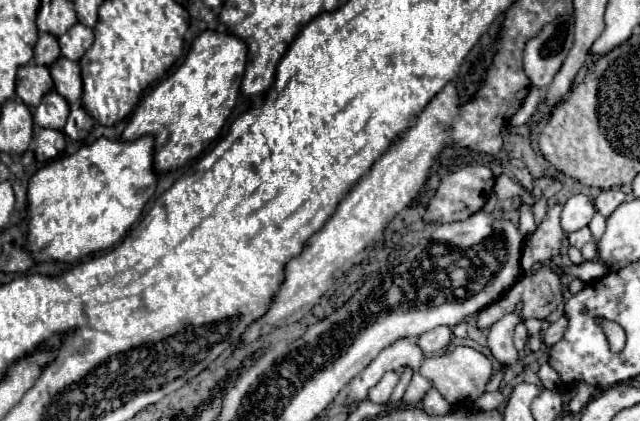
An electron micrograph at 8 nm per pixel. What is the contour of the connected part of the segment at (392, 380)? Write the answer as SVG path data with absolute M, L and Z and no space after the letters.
M395 372L385 374L385 378L381 378L381 382L379 382L373 390L369 390L369 400L377 402L377 404L387 402L387 400L389 400L387 396L393 392L395 386L397 386L397 374L395 374Z

